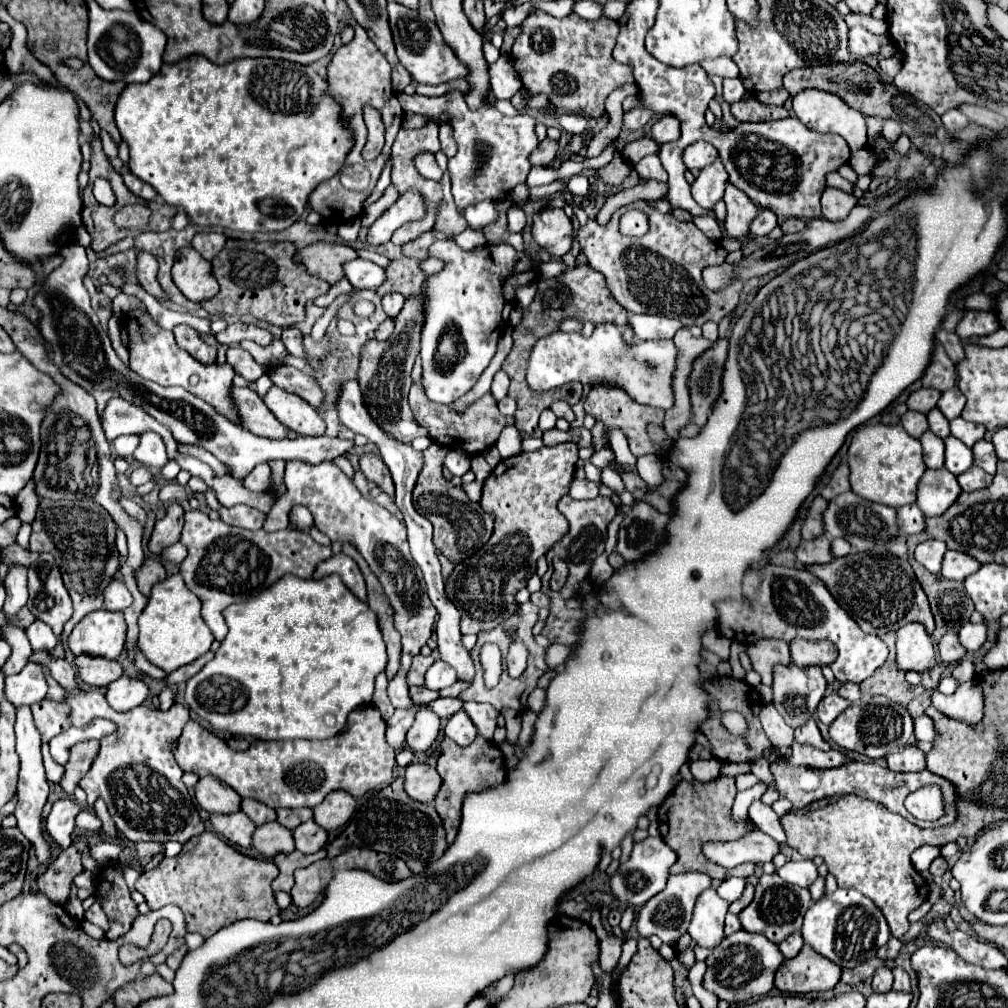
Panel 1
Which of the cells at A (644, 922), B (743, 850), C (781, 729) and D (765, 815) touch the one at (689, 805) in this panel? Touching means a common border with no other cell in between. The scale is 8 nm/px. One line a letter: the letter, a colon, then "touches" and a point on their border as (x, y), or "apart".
A: touches (692, 871)
B: touches (726, 841)
C: apart
D: touches (753, 822)

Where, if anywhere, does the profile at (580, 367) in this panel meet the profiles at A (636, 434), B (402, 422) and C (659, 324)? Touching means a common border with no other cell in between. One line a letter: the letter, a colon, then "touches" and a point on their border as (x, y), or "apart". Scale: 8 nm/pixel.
A: touches (629, 395)
B: apart
C: touches (652, 340)

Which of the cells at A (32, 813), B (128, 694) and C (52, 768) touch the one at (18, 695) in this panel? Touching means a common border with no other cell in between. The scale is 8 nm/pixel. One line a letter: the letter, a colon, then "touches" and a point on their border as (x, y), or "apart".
A: touches (23, 705)
B: apart
C: apart

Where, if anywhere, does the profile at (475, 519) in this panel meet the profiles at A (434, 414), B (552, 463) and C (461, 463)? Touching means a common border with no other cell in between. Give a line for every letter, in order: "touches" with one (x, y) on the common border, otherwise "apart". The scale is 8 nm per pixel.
A: touches (441, 444)
B: touches (488, 538)
C: touches (445, 456)

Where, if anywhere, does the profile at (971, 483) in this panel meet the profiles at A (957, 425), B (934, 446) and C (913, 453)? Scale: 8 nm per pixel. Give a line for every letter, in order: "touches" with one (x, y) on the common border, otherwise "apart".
A: apart
B: apart
C: apart

